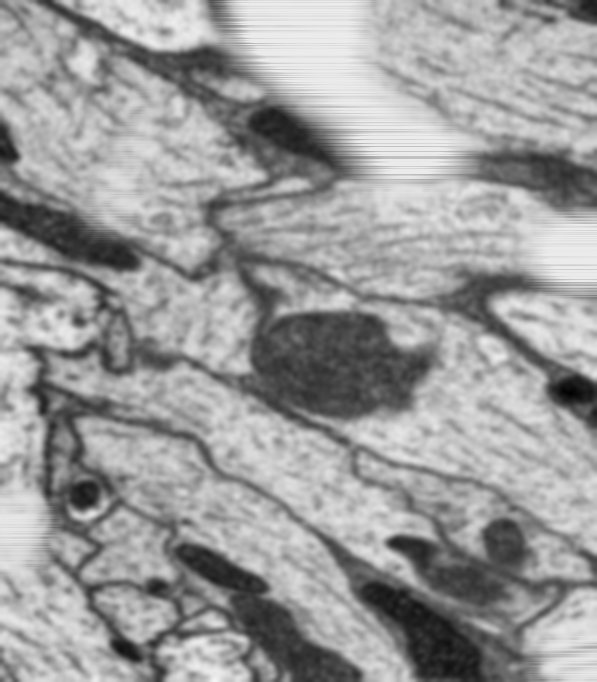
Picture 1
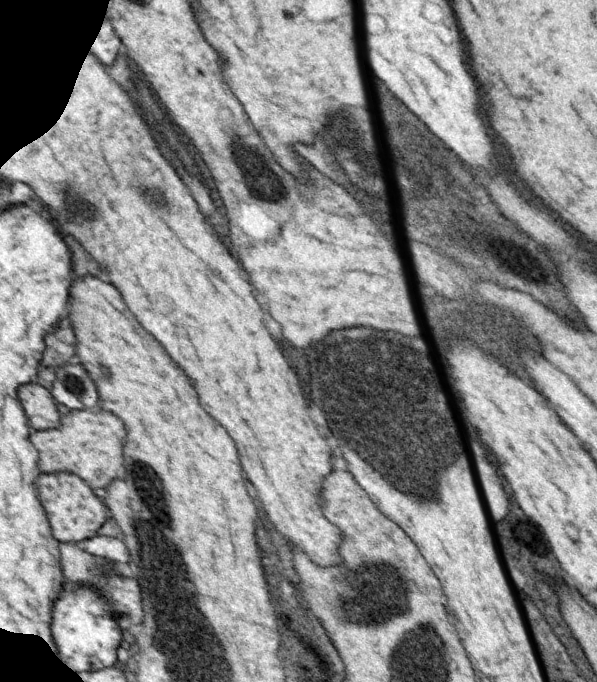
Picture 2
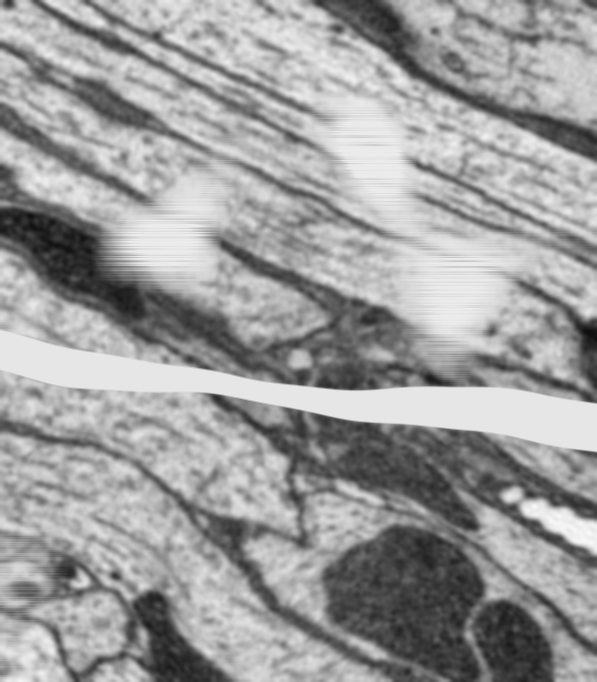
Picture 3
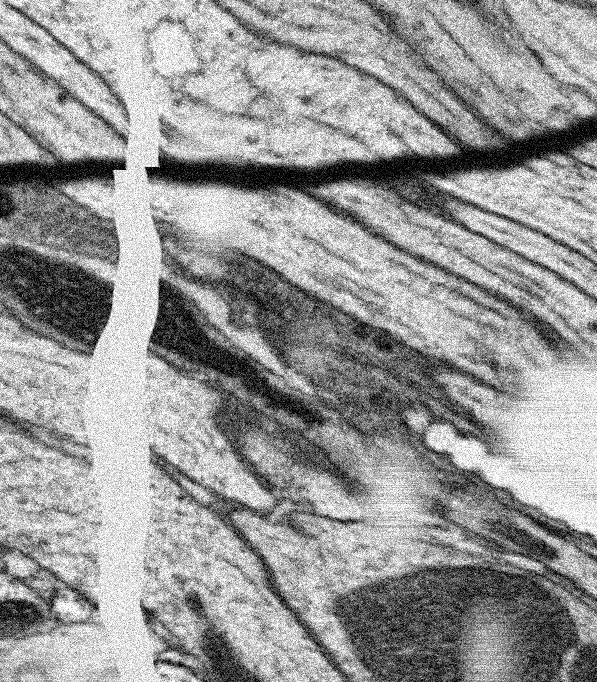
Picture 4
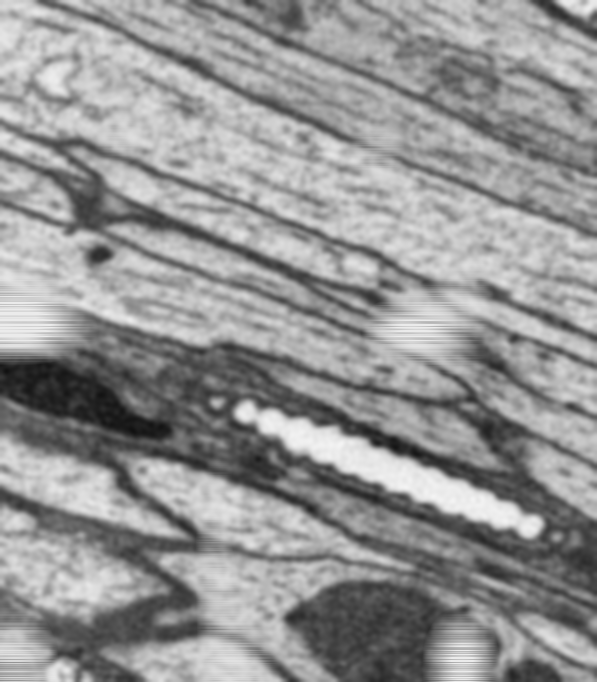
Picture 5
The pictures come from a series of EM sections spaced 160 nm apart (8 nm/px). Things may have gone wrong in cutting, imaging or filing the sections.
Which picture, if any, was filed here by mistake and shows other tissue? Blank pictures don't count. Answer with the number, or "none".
none

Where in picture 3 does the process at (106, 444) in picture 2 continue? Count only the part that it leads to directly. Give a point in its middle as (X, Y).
(93, 625)

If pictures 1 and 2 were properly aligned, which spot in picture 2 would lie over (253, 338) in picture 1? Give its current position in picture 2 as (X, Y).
(320, 319)

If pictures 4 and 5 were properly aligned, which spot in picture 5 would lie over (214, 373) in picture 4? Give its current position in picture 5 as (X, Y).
(144, 441)

